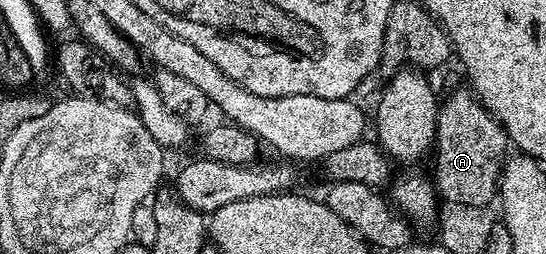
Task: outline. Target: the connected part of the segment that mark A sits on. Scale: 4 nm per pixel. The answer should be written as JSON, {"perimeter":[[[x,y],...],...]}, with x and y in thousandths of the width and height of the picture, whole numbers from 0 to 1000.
{"perimeter":[[[855,346],[830,354],[806,413],[808,524],[797,571],[799,760],[839,815],[855,807],[888,819],[912,768],[912,701],[919,622],[932,583],[923,504]]]}

